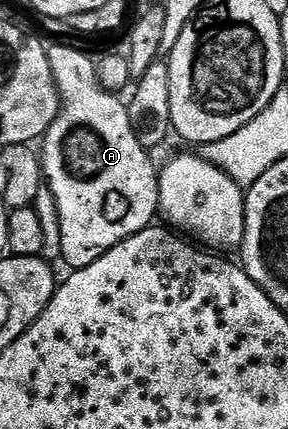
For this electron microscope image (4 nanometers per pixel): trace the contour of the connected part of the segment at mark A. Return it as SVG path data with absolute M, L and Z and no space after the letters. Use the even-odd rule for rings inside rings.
M50 44L46 45L47 57L49 58L49 66L53 70L53 78L55 84L59 88L59 98L64 105L79 104L79 140L51 140L47 138L42 141L41 159L43 162L43 179L46 187L50 188L53 198L57 202L57 210L59 211L59 221L61 222L61 257L62 263L68 264L68 269L74 270L84 268L93 262L97 262L97 258L101 258L107 253L109 248L117 246L123 240L128 240L130 236L137 235L144 228L152 223L151 220L157 216L159 212L159 172L154 162L151 160L151 153L148 149L143 148L141 142L137 140L135 132L132 130L131 122L128 116L127 104L118 95L107 92L102 86L100 73L97 71L97 64L90 60L83 52L78 52L75 48L70 48L67 44Z

